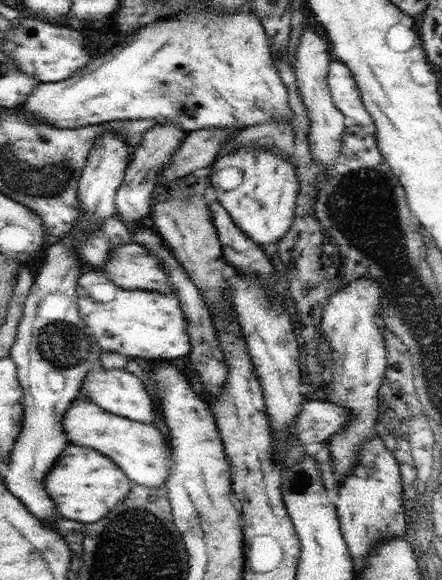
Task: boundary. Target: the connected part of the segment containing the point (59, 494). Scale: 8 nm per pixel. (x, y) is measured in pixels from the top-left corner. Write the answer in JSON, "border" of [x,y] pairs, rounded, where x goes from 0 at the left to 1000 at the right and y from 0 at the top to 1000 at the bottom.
{"border":[[[167,764],[149,769],[104,828],[104,845],[122,859],[131,883],[176,900],[217,900],[235,893],[244,879],[253,879],[294,852],[294,841],[294,828],[285,824],[276,807],[253,797],[253,790],[226,783],[213,772],[190,772]]]}

